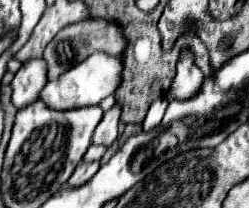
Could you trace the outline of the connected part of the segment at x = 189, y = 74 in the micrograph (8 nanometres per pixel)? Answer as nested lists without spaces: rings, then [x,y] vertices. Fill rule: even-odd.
[[[189,50],[181,52],[181,58],[177,62],[177,76],[173,78],[173,84],[169,88],[167,98],[169,100],[187,100],[193,98],[195,92],[199,92],[201,84],[205,82],[203,72],[197,68],[193,54]]]

